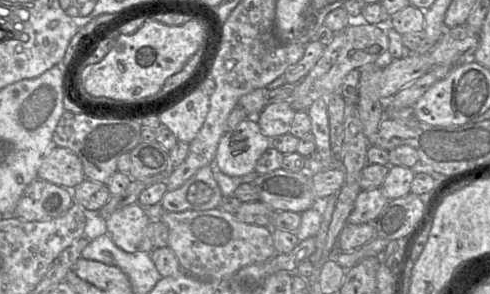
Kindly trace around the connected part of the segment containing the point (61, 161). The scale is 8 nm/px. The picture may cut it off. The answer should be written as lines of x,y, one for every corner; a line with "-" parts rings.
53,146
39,167
38,179
72,190
86,177
82,163
74,152

